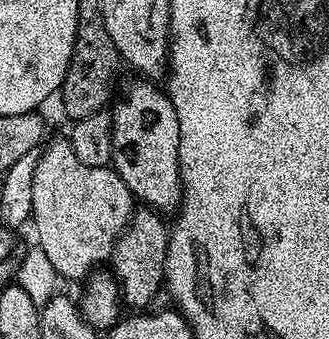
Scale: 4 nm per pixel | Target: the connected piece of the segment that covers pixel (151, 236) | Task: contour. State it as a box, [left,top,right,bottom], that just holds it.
[109,206,169,310]

